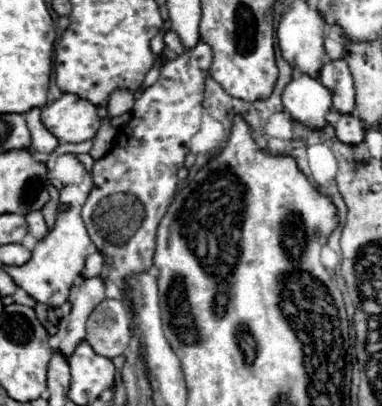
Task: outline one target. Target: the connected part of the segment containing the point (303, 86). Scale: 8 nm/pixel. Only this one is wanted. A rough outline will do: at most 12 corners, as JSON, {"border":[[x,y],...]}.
{"border":[[298,71],[282,103],[292,119],[326,125],[332,93],[320,79]]}

